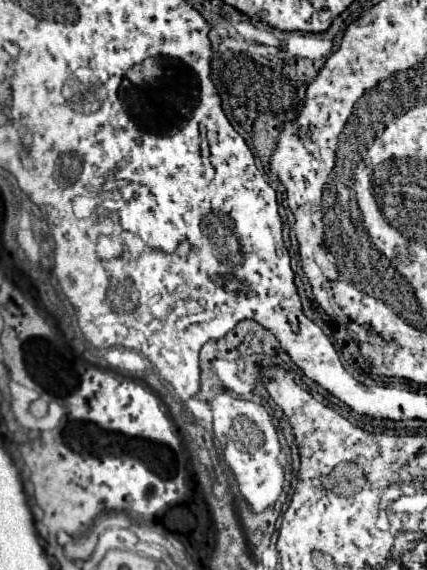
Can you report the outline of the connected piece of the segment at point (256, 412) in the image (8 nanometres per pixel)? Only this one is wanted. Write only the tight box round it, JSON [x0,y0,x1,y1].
[212,394,284,514]

